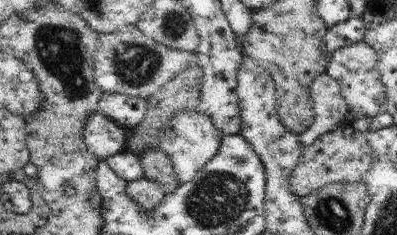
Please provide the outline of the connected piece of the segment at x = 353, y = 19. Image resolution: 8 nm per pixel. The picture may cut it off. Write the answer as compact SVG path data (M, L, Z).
M350 16L348 20L329 27L323 38L323 52L331 55L339 48L362 41L364 29L361 16Z

